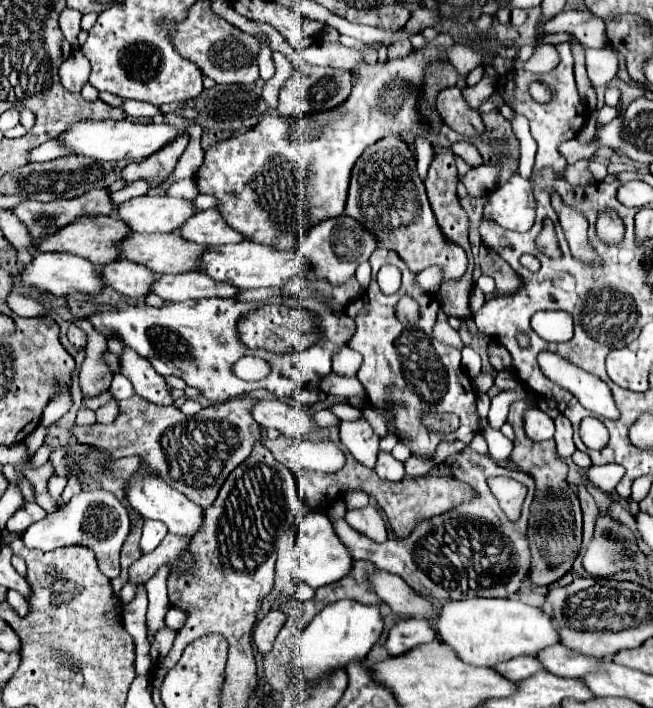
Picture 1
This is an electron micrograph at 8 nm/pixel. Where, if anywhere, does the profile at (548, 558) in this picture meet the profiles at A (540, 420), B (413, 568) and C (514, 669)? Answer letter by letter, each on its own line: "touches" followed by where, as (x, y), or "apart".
A: touches (526, 433)
B: touches (528, 514)
C: apart

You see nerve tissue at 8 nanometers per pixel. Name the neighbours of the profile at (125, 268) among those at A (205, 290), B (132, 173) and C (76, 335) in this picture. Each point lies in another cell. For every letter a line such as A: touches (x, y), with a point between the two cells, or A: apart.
A: touches (151, 283)
B: apart
C: apart

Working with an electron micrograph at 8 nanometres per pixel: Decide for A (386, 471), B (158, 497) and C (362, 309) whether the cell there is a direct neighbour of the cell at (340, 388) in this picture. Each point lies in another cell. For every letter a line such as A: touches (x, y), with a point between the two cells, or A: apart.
A: apart
B: apart
C: touches (360, 381)

